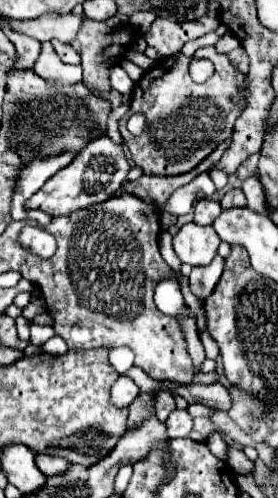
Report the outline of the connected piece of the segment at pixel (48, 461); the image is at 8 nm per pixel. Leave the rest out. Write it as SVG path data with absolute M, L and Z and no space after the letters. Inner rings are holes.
M37 455L35 463L43 475L59 475L69 467L69 463L65 459L55 457L55 455Z

